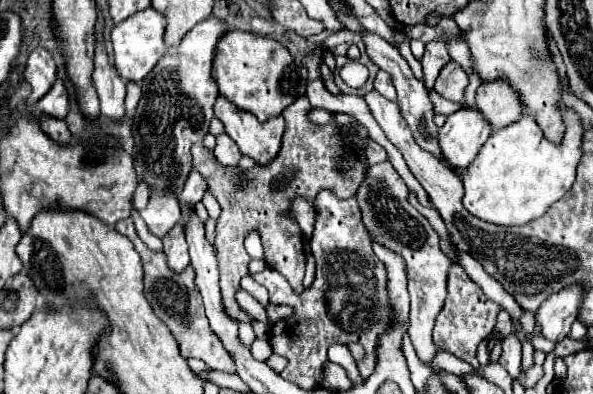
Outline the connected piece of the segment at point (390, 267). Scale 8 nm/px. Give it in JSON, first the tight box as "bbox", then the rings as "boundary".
{"bbox":[371,241,409,323],"boundary":[[[371,241],[371,247],[375,255],[385,263],[387,277],[389,277],[389,299],[393,301],[393,309],[397,309],[397,317],[401,317],[405,323],[409,323],[409,293],[407,293],[407,271],[405,261],[381,245],[379,241]]]}

